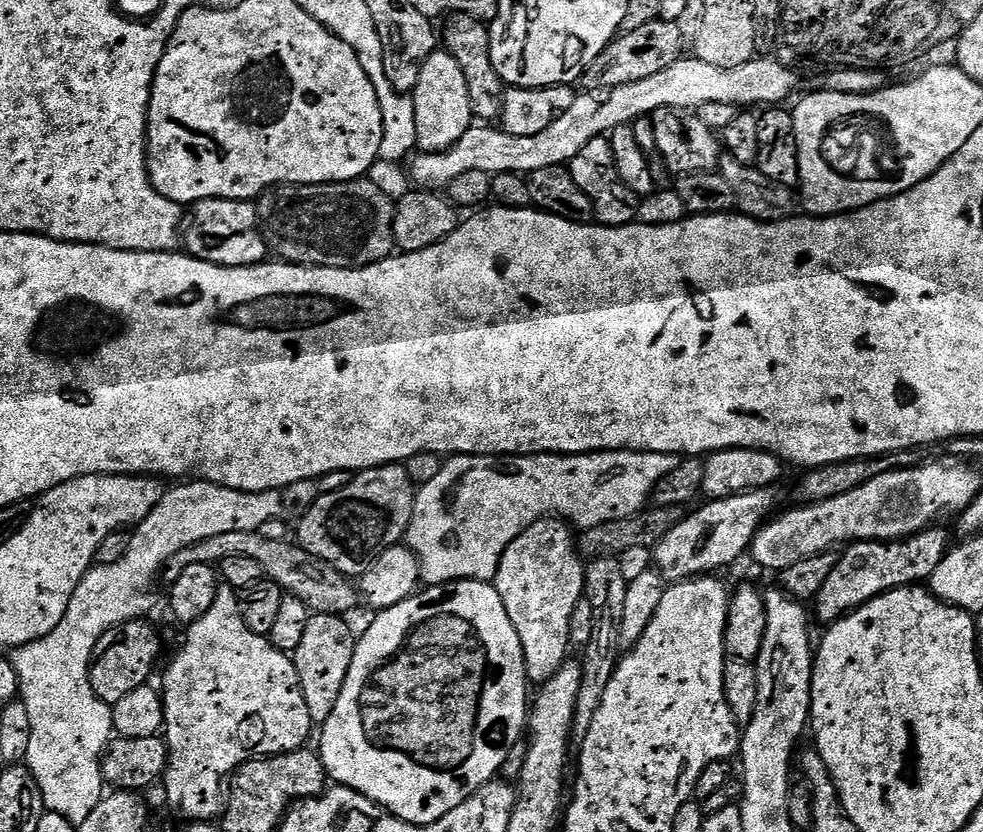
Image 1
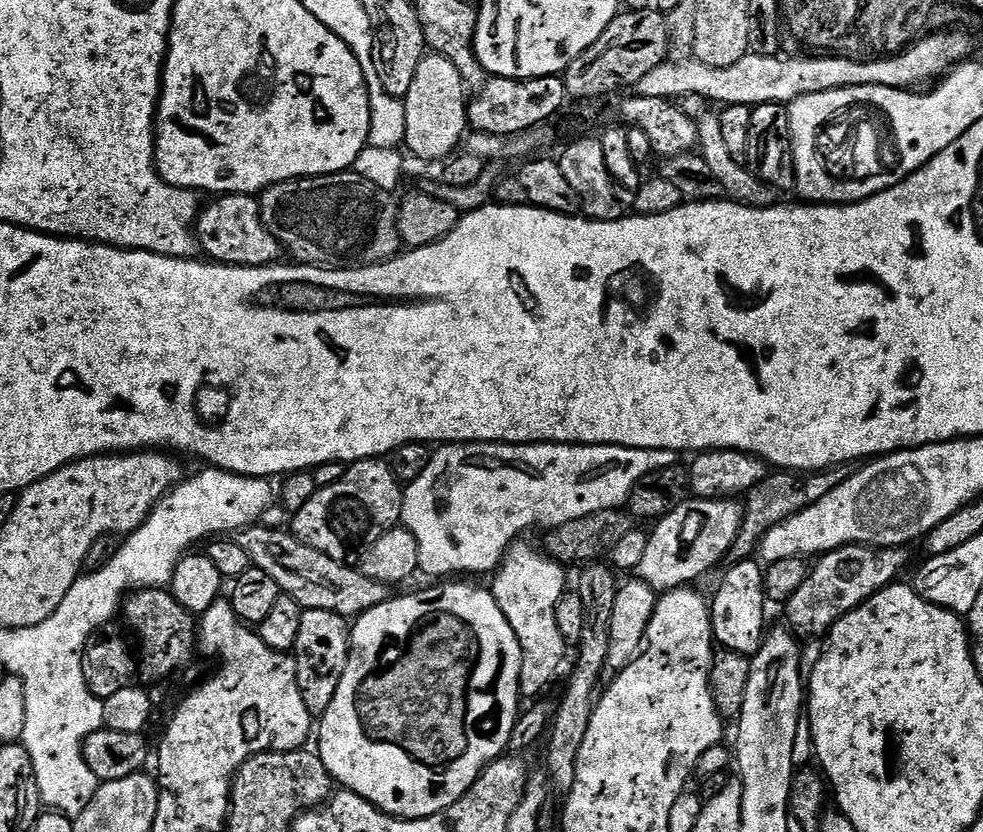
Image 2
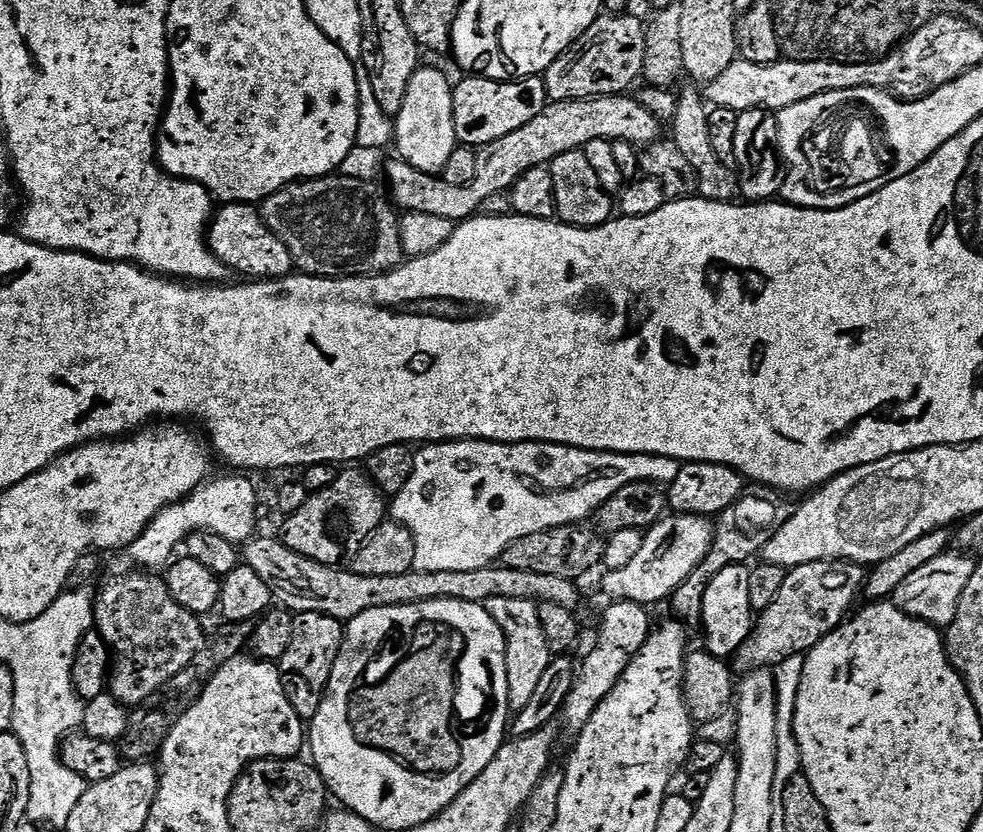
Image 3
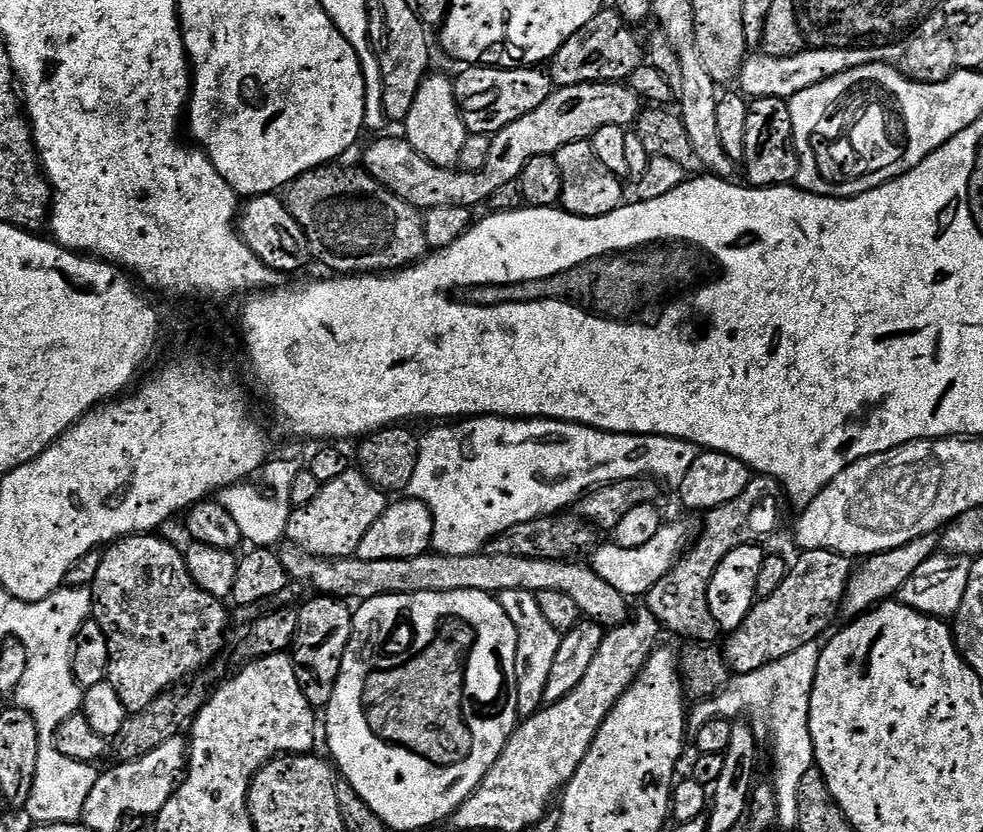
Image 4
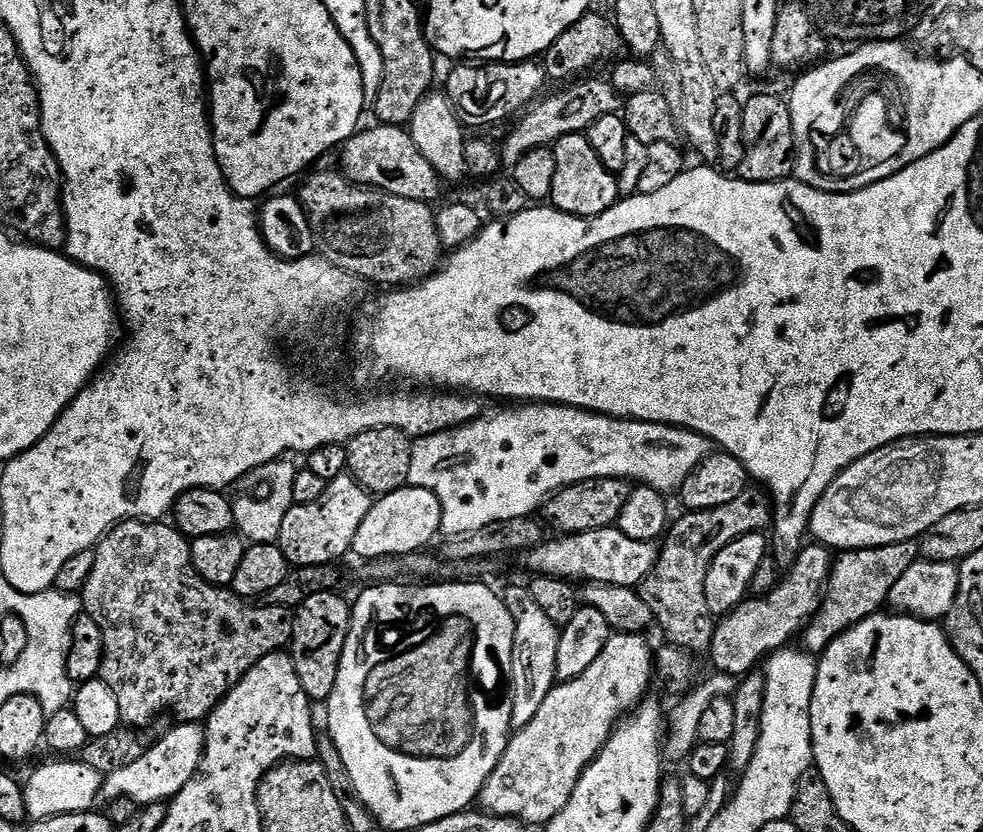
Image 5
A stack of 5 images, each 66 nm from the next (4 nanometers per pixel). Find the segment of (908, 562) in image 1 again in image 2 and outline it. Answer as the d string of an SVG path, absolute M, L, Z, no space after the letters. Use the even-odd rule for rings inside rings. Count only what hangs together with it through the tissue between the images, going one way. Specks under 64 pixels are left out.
M849 546L823 553L811 565L808 577L794 590L786 603L789 620L787 623L791 631L801 637L802 635L823 637L843 616L859 608L875 592L887 588L899 577L896 575L908 564L908 551L909 549L904 546L898 548Z

